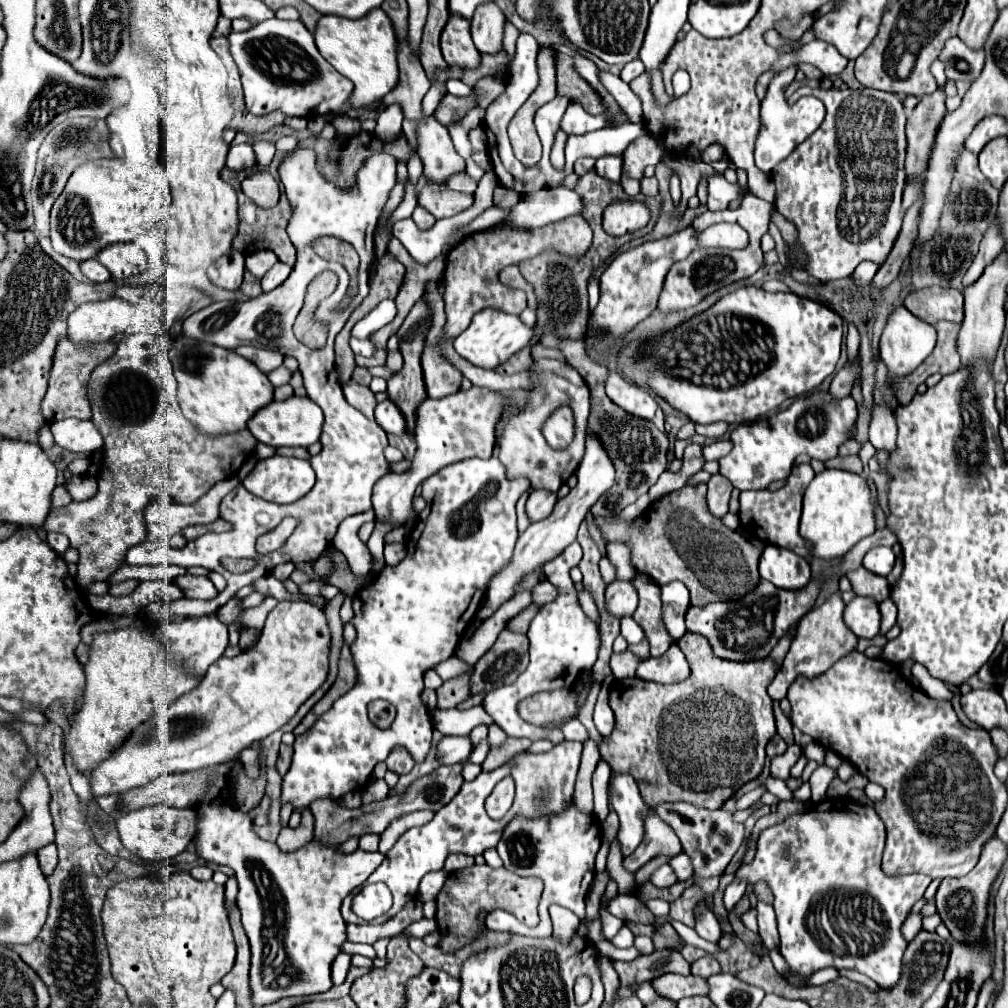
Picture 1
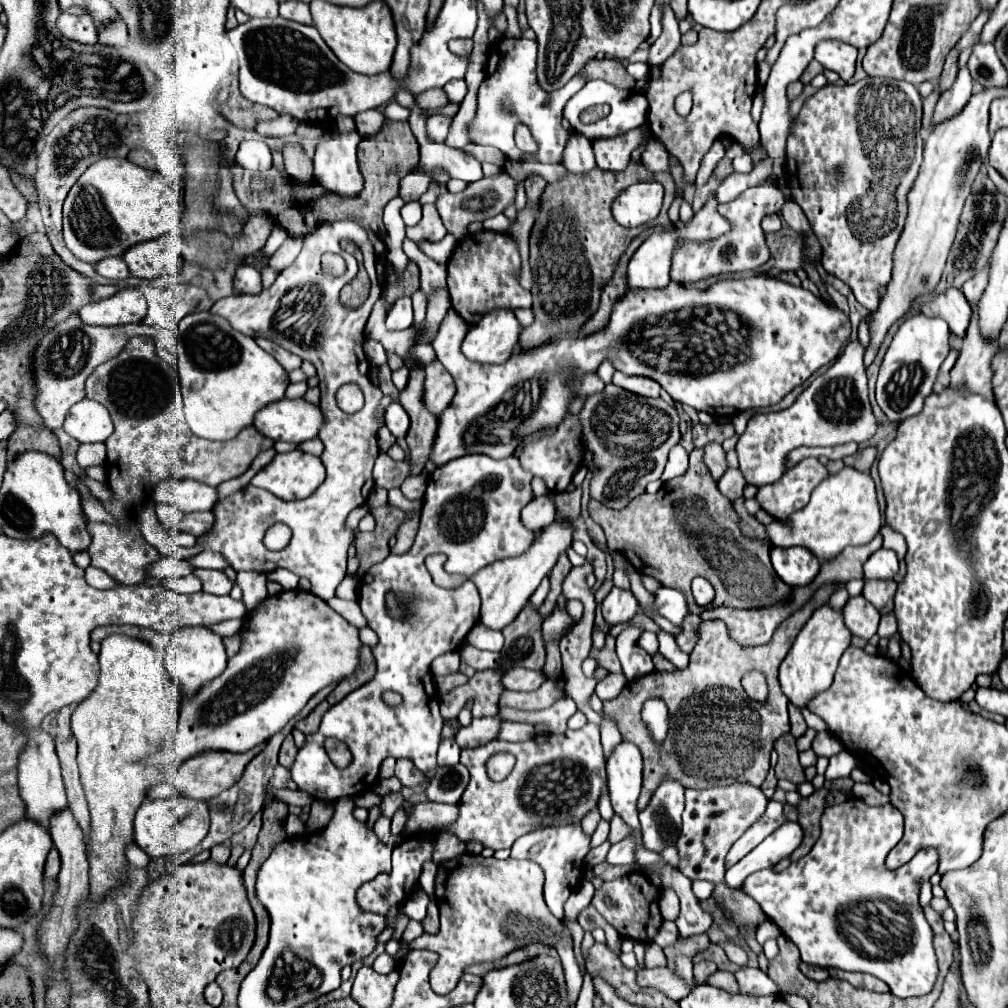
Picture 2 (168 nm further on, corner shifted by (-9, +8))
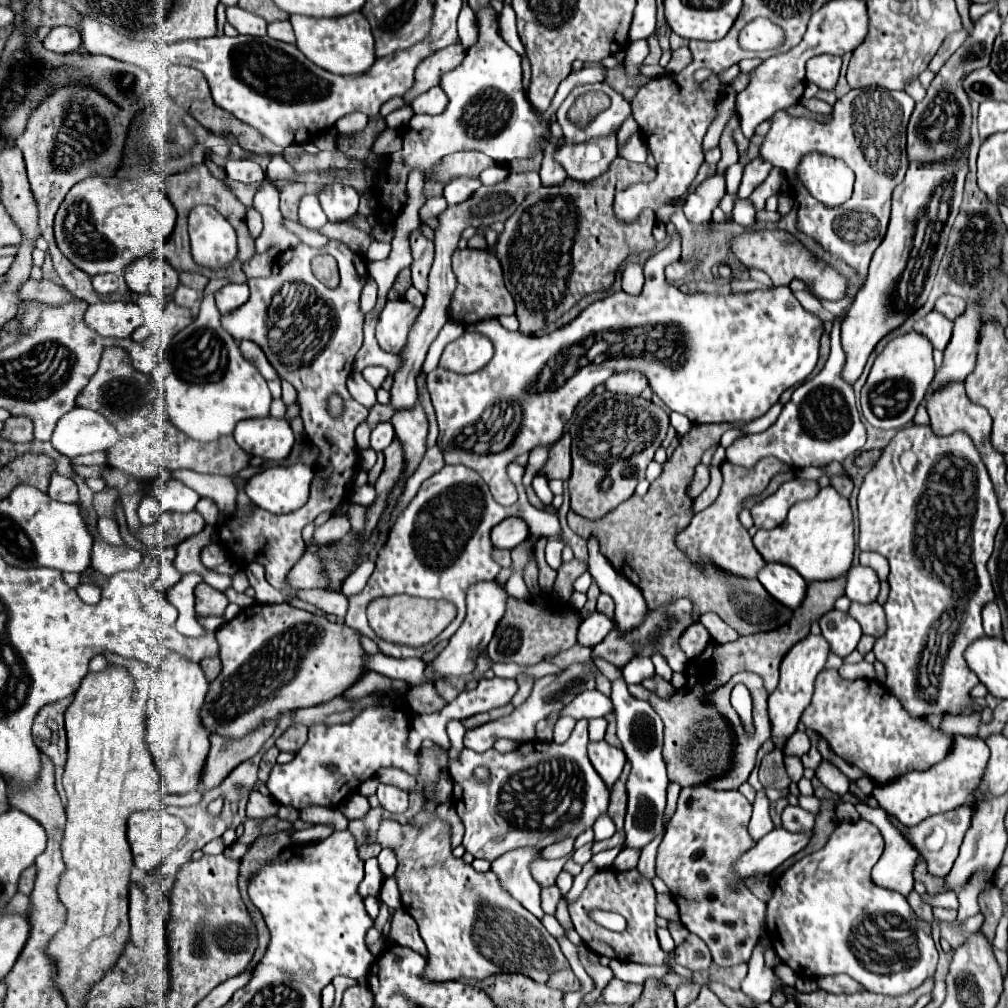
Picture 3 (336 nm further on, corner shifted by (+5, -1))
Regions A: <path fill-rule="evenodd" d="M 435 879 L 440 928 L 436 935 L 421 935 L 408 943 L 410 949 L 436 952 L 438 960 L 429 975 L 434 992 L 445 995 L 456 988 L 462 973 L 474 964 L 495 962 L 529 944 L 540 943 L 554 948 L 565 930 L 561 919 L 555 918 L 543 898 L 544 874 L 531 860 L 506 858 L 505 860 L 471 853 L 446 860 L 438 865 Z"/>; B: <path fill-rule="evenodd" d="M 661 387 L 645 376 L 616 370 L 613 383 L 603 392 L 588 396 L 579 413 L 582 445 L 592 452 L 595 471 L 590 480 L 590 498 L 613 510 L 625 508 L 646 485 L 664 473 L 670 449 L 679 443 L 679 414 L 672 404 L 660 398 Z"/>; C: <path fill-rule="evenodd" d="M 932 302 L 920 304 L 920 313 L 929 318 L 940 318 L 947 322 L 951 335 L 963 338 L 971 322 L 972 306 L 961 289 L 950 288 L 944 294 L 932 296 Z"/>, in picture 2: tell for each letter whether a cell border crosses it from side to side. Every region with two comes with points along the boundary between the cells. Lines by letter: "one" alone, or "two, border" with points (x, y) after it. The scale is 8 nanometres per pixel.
A: one
B: two, border (613, 384), (640, 395), (659, 397)
C: one

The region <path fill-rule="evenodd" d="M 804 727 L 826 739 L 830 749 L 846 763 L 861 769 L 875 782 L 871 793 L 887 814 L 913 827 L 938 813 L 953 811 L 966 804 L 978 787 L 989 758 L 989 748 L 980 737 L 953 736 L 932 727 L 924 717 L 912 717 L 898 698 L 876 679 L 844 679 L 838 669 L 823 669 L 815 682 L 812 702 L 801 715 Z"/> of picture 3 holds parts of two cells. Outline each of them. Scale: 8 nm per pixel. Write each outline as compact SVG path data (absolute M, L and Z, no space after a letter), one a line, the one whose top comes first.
M823 669L815 682L812 702L801 715L800 722L804 727L813 729L826 739L830 749L846 763L861 769L865 776L870 777L875 784L895 782L897 778L911 773L927 771L933 765L943 761L953 747L954 736L943 733L939 727L932 727L924 717L912 717L902 707L898 698L885 689L885 685L876 679L844 679L838 669Z
M954 736L949 755L927 771L911 773L895 782L875 784L871 793L887 814L898 818L903 825L913 827L938 813L953 811L966 804L978 787L989 758L989 748L980 737Z

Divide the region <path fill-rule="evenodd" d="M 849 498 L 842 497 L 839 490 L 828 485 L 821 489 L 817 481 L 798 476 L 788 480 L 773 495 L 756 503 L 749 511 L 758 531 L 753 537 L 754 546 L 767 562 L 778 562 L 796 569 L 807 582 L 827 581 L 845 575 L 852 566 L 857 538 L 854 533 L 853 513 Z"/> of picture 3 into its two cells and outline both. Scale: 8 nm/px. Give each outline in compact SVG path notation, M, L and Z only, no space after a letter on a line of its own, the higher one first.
M798 476L782 483L773 495L762 499L749 510L754 526L758 530L778 527L786 520L787 513L794 504L814 497L819 489L821 487L817 481L801 479Z
M828 485L817 495L789 509L786 520L774 529L760 529L753 537L754 546L767 562L778 562L796 569L807 582L827 581L845 575L852 566L857 538L849 498Z

